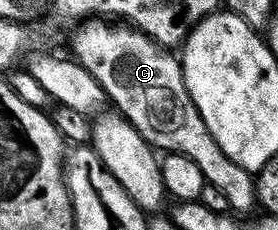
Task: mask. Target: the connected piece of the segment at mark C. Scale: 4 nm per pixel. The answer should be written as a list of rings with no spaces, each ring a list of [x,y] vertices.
[[[92,16],[84,20],[71,34],[71,49],[74,60],[82,65],[89,75],[96,80],[104,92],[106,100],[111,105],[115,104],[120,114],[127,118],[127,122],[136,129],[138,133],[147,140],[147,144],[156,151],[166,151],[167,153],[184,153],[197,167],[201,167],[203,180],[208,186],[211,185],[236,209],[234,212],[247,213],[252,208],[256,208],[255,200],[255,178],[246,169],[242,169],[233,159],[221,151],[221,147],[209,135],[209,127],[205,127],[205,119],[197,111],[189,91],[185,87],[183,69],[178,56],[175,57],[165,50],[159,49],[155,41],[150,41],[146,37],[142,28],[136,27],[131,23],[116,23],[111,19],[104,19],[102,16]]]

